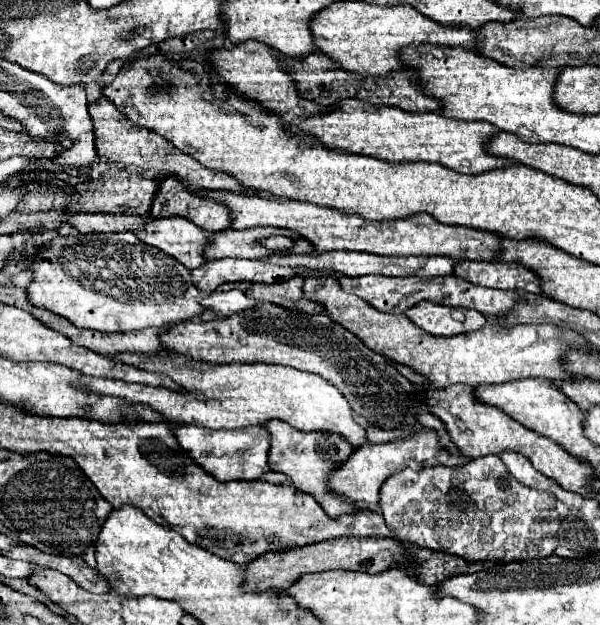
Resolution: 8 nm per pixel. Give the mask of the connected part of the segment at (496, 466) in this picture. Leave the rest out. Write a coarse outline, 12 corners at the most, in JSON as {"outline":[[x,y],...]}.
{"outline":[[496,454],[380,488],[402,544],[468,562],[556,552],[568,506]]}

